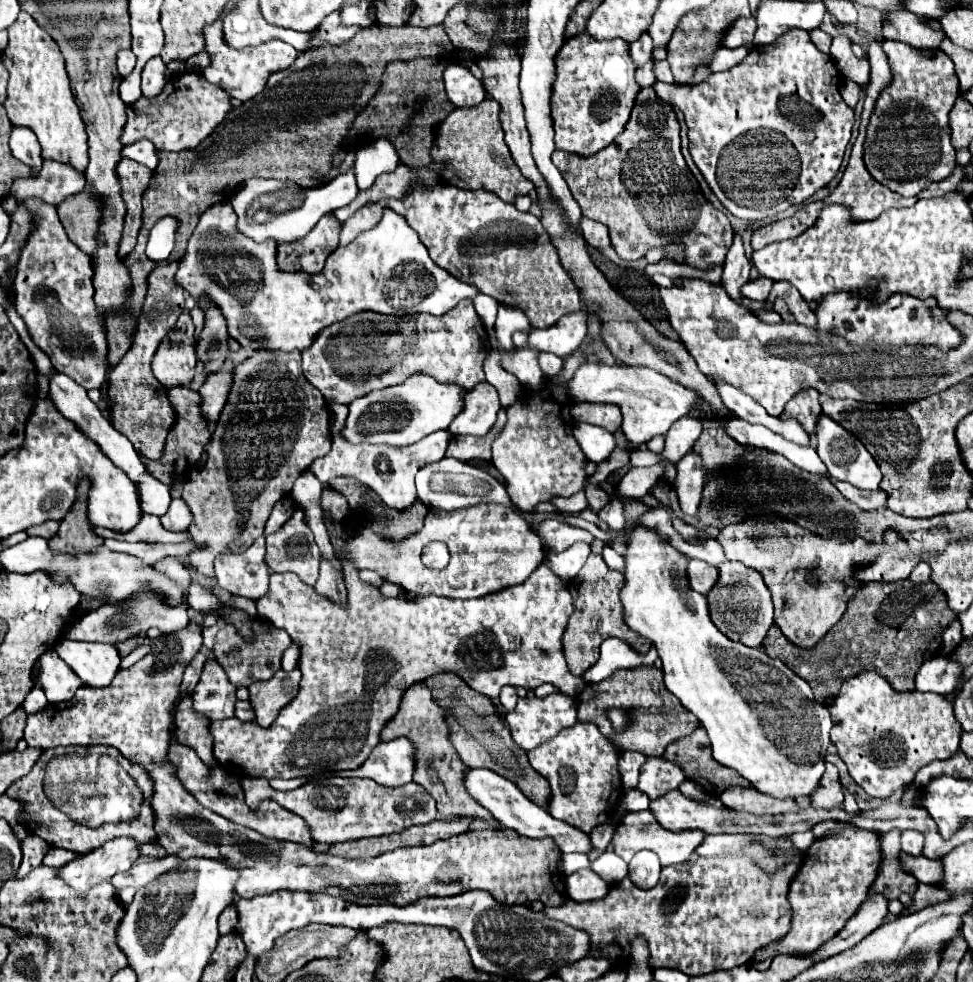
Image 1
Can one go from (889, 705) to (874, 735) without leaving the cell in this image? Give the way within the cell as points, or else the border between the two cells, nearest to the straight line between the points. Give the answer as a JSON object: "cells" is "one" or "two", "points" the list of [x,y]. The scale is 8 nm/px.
{"cells":"one","points":[[876,735]]}

